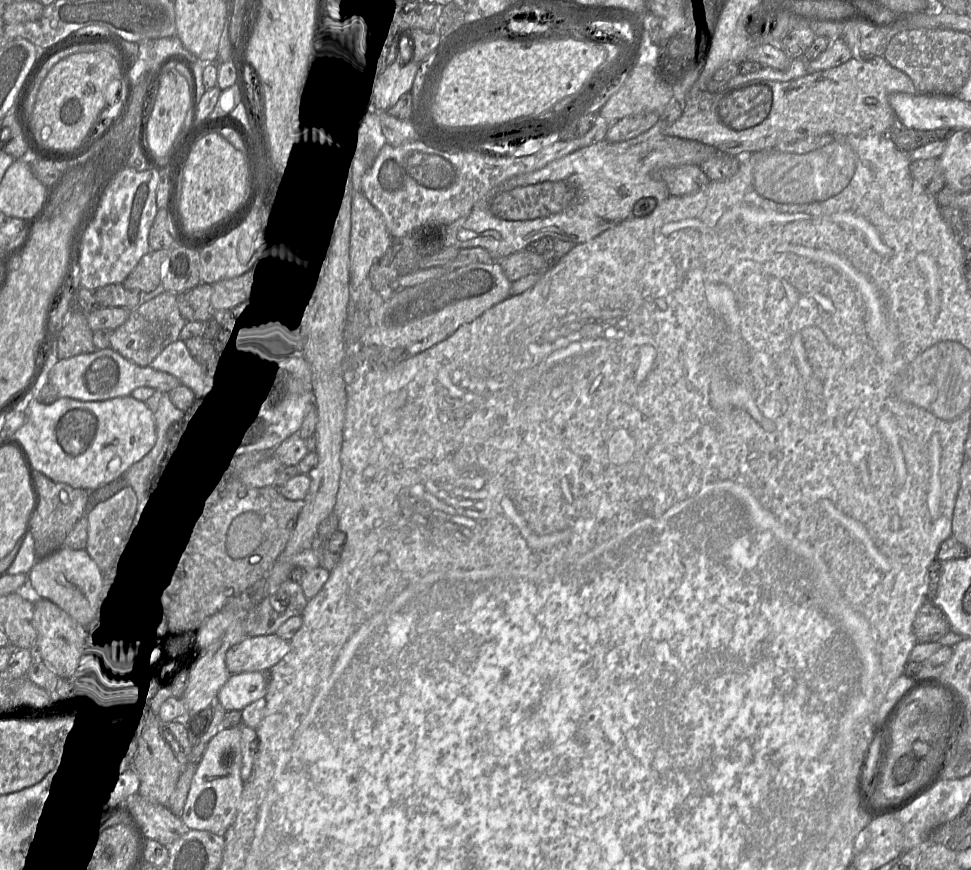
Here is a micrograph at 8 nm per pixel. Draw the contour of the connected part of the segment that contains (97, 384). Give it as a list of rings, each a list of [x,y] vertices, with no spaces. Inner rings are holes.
[[[111,348],[59,360],[55,360],[53,355],[48,365],[50,365],[50,369],[47,380],[56,389],[58,397],[80,401],[104,401],[126,396],[136,388],[143,386],[164,393],[169,392],[180,383],[179,379],[174,375],[155,370],[150,366],[136,365]]]

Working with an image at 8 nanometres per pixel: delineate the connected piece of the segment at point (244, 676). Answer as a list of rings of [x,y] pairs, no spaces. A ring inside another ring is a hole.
[[[243,672],[231,674],[219,690],[216,701],[226,711],[242,711],[252,702],[264,698],[268,672]]]

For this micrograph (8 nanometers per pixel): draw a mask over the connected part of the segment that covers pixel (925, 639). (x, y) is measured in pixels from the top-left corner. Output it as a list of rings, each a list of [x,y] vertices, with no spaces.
[[[924,602],[913,622],[918,643],[938,642],[951,630],[944,613],[933,603]]]

